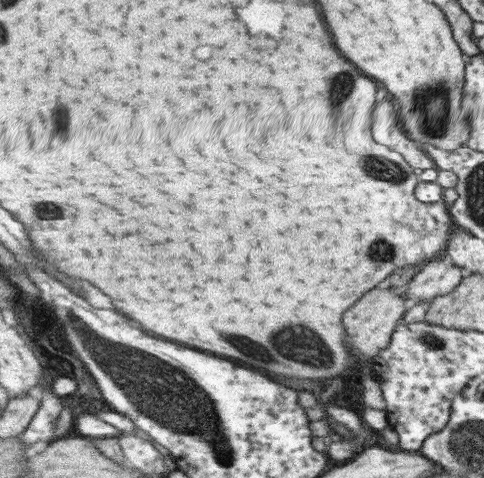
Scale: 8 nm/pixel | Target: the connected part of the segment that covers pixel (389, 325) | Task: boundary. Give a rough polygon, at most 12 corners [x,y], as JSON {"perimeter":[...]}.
{"perimeter":[[373,288],[349,314],[349,343],[369,359],[407,312],[403,294]]}

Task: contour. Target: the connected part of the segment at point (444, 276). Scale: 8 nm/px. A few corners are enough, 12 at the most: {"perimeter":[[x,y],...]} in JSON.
{"perimeter":[[445,259],[427,261],[405,287],[411,304],[429,303],[461,282]]}

